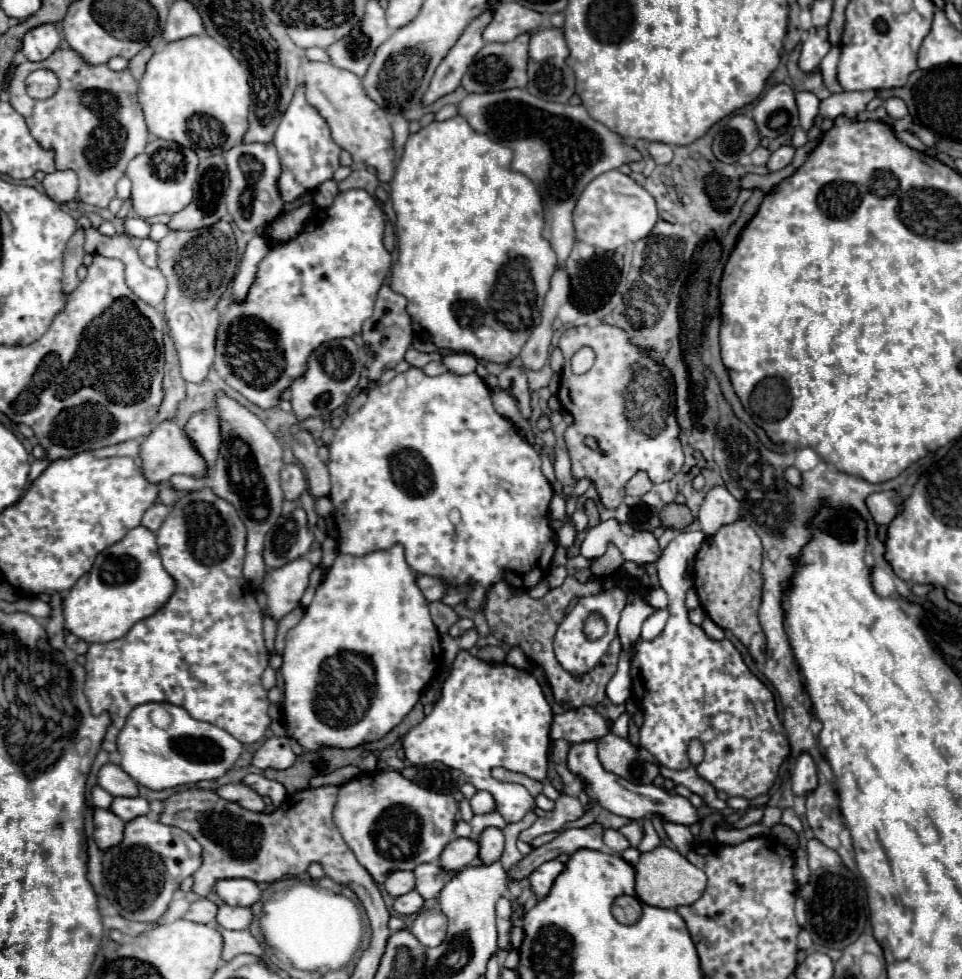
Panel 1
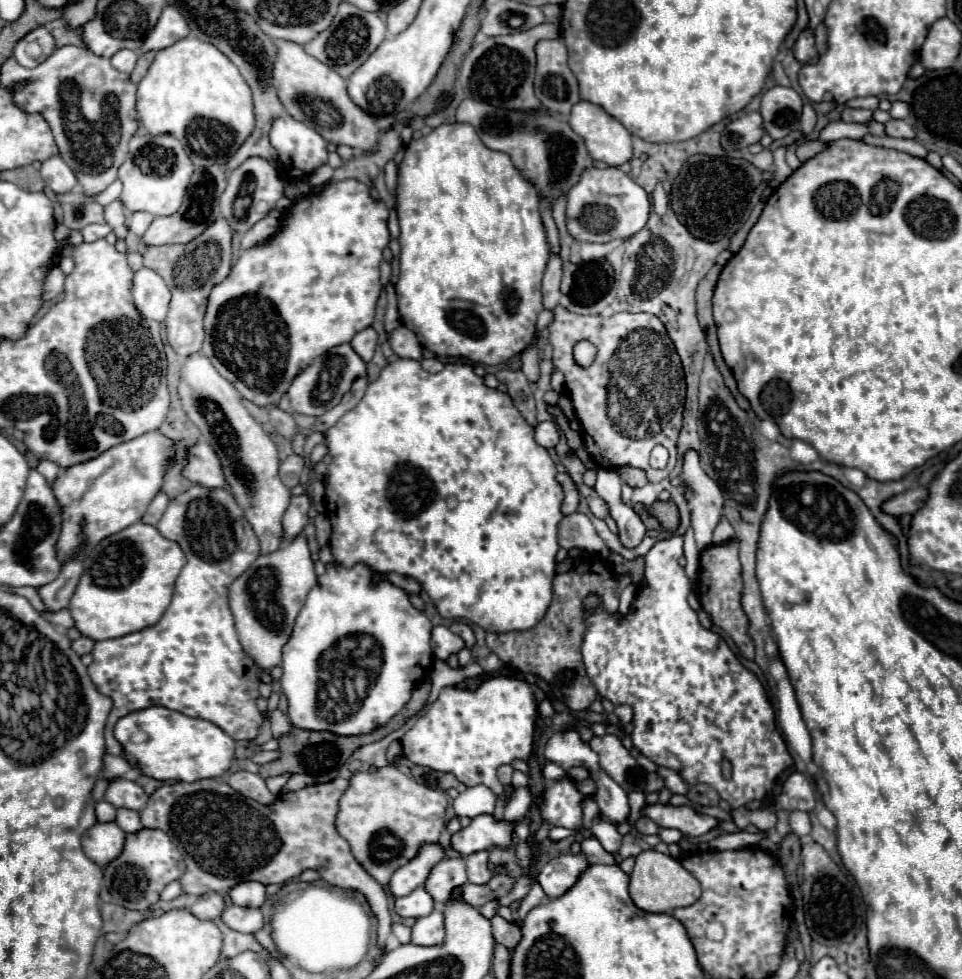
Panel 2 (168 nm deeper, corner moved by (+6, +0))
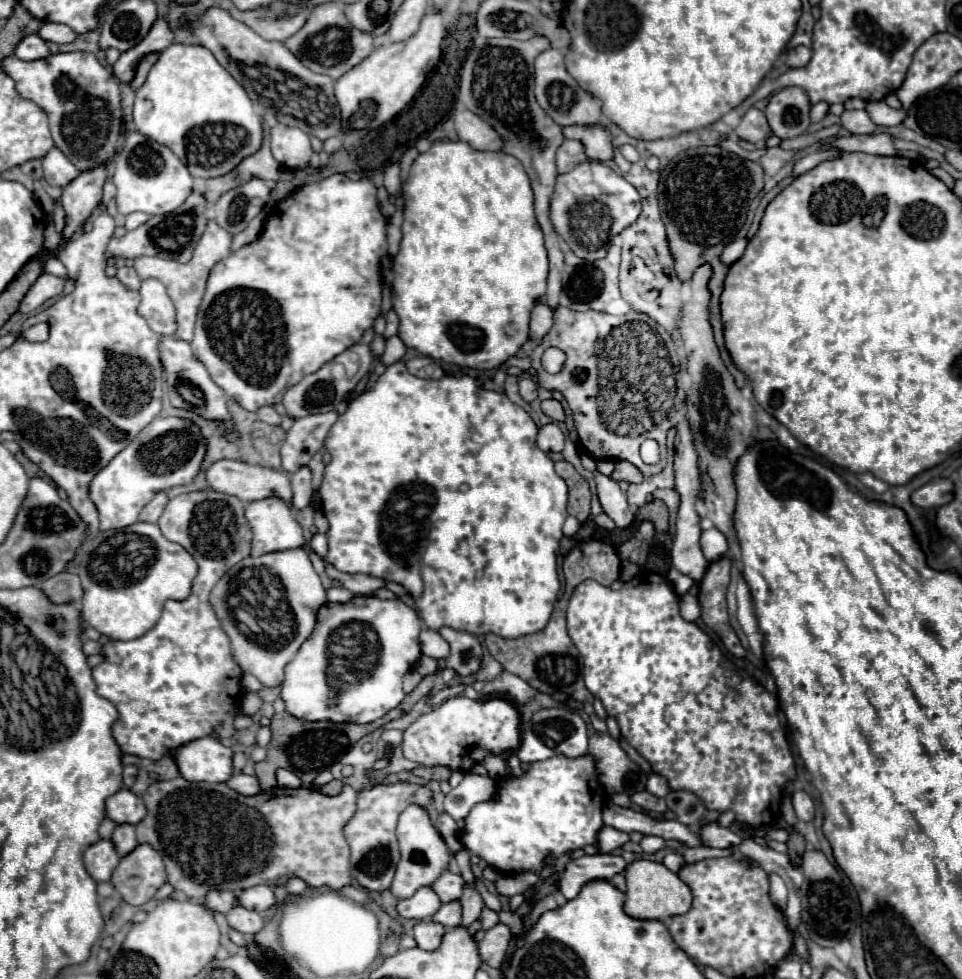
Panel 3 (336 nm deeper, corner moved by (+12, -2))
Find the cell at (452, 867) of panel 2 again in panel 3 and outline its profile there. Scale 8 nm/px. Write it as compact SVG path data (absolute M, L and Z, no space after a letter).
M445 870L437 882L433 882L431 886L435 890L435 894L439 896L441 902L451 902L453 898L461 898L461 890L463 890L463 878L461 874L453 874L449 870Z

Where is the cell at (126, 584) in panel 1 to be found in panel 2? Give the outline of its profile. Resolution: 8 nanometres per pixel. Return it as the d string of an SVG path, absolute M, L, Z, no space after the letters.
M137 522L103 538L87 554L85 572L71 598L77 630L91 640L107 640L157 624L171 602L175 578L185 562L179 544L163 538L151 524Z

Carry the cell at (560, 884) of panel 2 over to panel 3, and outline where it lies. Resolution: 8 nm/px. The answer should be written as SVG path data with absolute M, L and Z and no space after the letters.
M593 854L593 856L581 856L575 860L569 860L561 876L555 880L557 890L567 898L575 898L581 886L589 880L605 878L611 880L615 874L625 870L625 860L615 854Z

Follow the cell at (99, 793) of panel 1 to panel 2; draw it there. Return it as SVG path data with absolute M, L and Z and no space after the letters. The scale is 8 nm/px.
M103 800L97 802L95 812L97 812L97 820L99 820L99 822L113 822L113 820L115 820L115 814L117 814L117 810L115 810L111 804L103 802Z

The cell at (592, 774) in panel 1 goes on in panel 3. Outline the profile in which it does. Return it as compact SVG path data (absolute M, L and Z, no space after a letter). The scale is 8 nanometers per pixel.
M709 822L699 826L697 834L701 842L705 842L705 846L711 846L711 848L727 848L727 846L741 844L741 836L737 836L729 828L723 828L719 822Z

